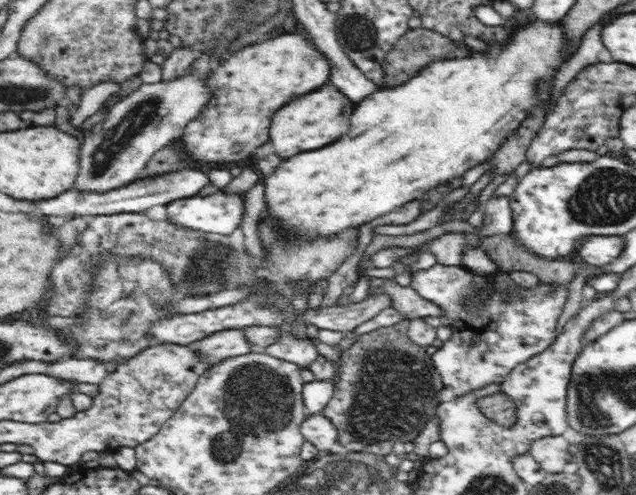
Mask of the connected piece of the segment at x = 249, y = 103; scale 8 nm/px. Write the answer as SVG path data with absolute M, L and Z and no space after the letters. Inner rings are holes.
M300 31L276 39L260 39L235 51L216 69L220 69L220 97L192 125L187 125L180 145L188 157L217 164L237 162L238 155L246 153L248 157L256 147L268 143L274 113L294 97L328 84L331 77L328 57L304 39Z

